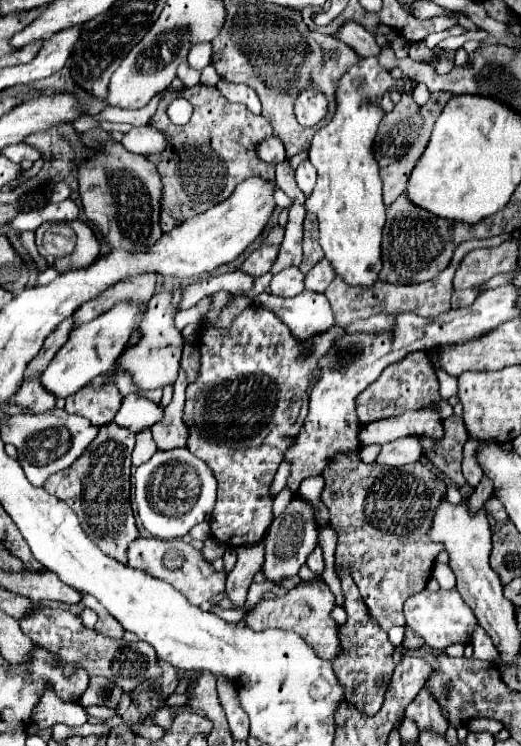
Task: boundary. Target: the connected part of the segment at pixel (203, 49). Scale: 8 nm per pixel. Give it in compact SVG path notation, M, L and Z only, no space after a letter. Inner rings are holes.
M211 41L209 43L195 43L195 45L191 45L191 49L189 49L189 57L187 57L187 61L189 61L189 65L193 67L193 69L197 69L197 71L203 71L209 63L211 63L211 51L213 51L213 45L211 45Z

